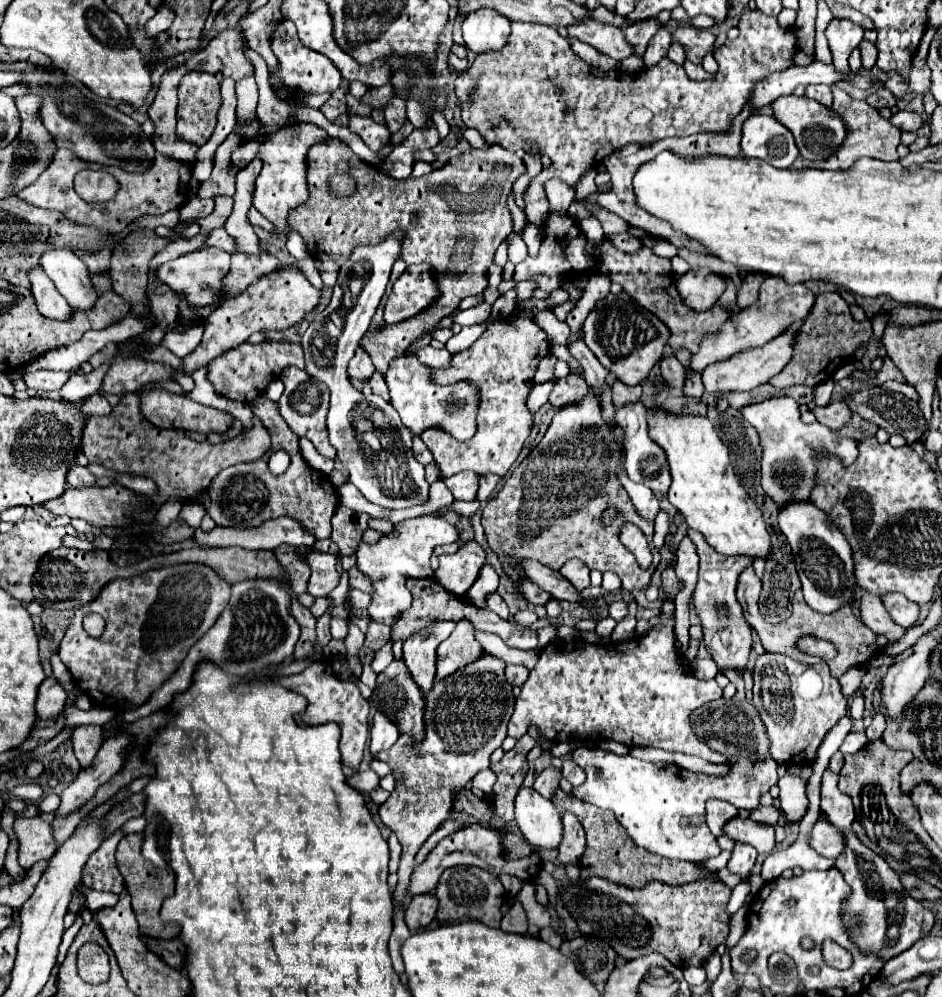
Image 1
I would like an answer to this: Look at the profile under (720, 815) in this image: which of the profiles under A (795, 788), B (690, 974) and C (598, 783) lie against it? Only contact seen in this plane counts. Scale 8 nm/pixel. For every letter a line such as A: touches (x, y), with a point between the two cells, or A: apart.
A: apart
B: apart
C: touches (705, 812)

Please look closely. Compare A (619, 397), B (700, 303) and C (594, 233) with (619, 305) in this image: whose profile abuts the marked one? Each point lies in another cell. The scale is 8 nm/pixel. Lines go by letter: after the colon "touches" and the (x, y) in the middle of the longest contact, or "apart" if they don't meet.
A: touches (625, 383)
B: apart
C: apart

